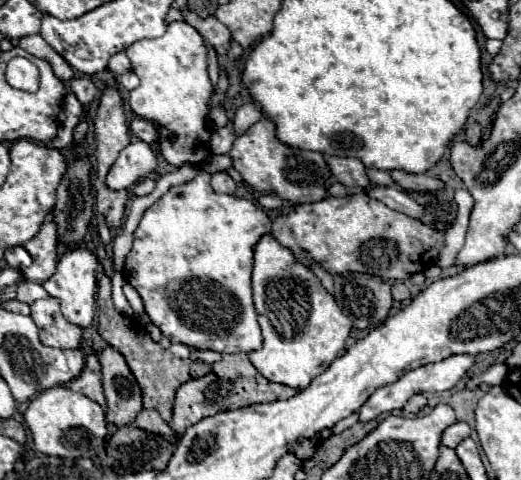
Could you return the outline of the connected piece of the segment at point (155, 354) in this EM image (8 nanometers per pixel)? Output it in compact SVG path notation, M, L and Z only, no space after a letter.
M101 275L99 281L99 291L97 291L97 305L99 305L99 325L97 325L97 331L99 335L109 343L113 345L117 351L123 353L123 357L127 359L127 365L129 369L133 371L141 391L143 391L143 407L151 407L151 409L157 409L159 415L163 417L165 423L171 421L171 411L173 411L173 399L175 399L175 391L189 379L193 377L203 377L211 371L211 365L207 363L195 363L195 371L193 371L193 365L191 361L181 361L181 359L175 359L167 349L163 349L159 343L155 343L149 333L137 323L133 321L131 317L125 317L121 315L115 307L113 307L113 301L111 301L111 281L107 275Z

